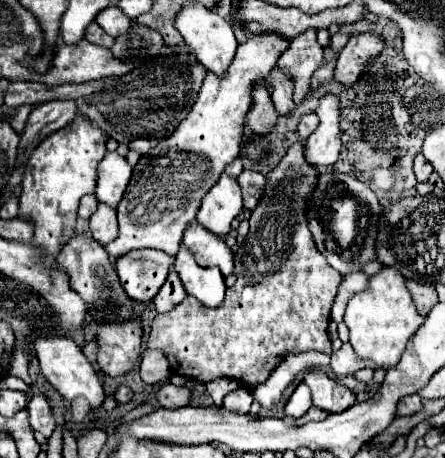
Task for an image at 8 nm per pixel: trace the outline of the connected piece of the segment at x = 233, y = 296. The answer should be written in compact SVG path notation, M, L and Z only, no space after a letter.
M296 142L290 146L280 164L268 174L264 196L250 216L250 232L246 242L234 256L234 274L238 282L226 290L224 302L216 308L208 308L200 306L196 298L188 296L174 310L154 318L148 348L160 348L166 354L174 374L194 378L202 384L208 384L216 378L232 378L244 386L258 386L288 354L308 350L320 350L326 354L332 352L328 322L342 274L334 270L316 250L306 224L306 204L316 182L318 172L304 158L304 144Z

